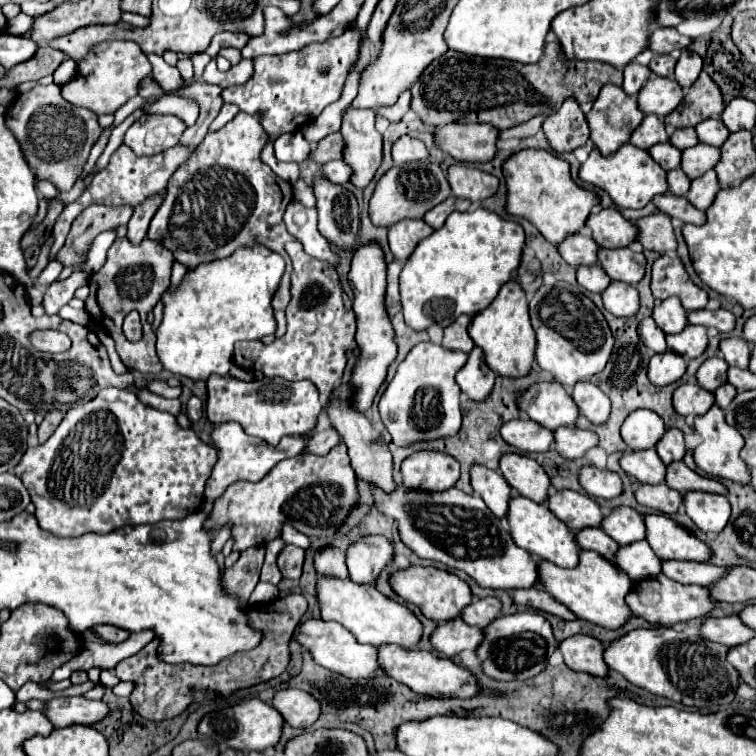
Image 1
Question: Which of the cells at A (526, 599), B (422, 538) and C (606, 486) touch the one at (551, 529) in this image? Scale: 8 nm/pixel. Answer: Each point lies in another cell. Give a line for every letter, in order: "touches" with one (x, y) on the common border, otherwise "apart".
A: apart
B: touches (515, 543)
C: apart

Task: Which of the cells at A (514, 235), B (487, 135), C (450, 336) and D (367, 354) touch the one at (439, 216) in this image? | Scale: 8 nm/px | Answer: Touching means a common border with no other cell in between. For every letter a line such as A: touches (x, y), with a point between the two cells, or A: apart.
A: touches (452, 212)
B: apart
C: apart
D: apart

